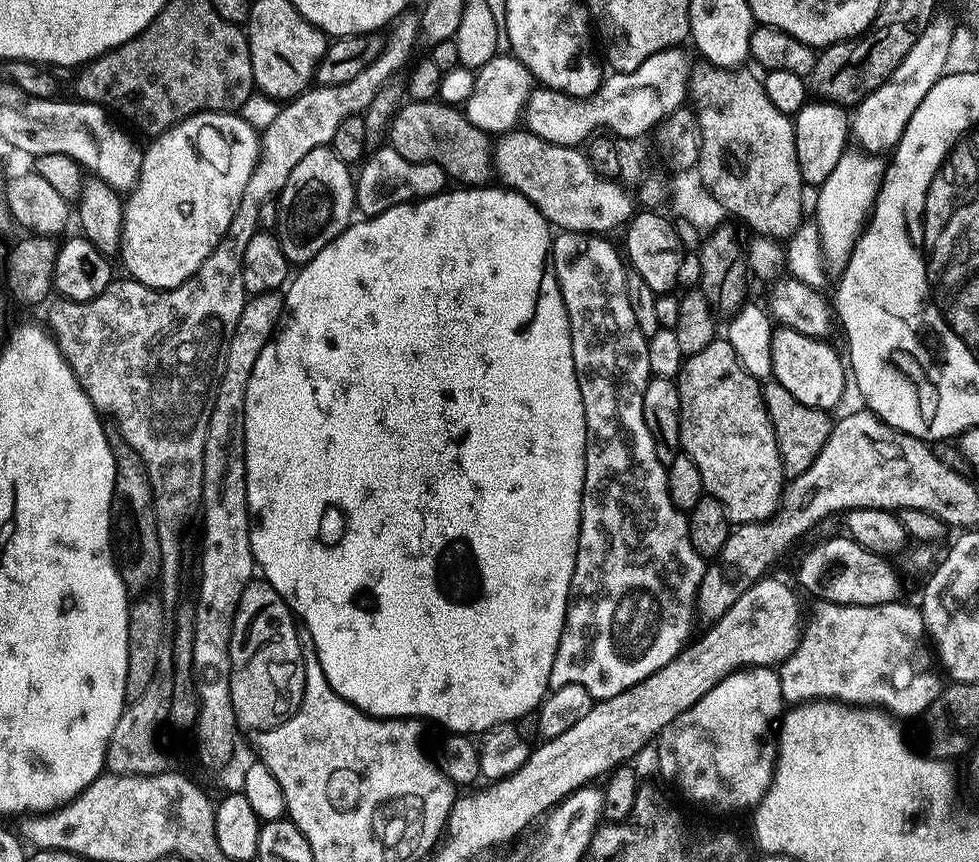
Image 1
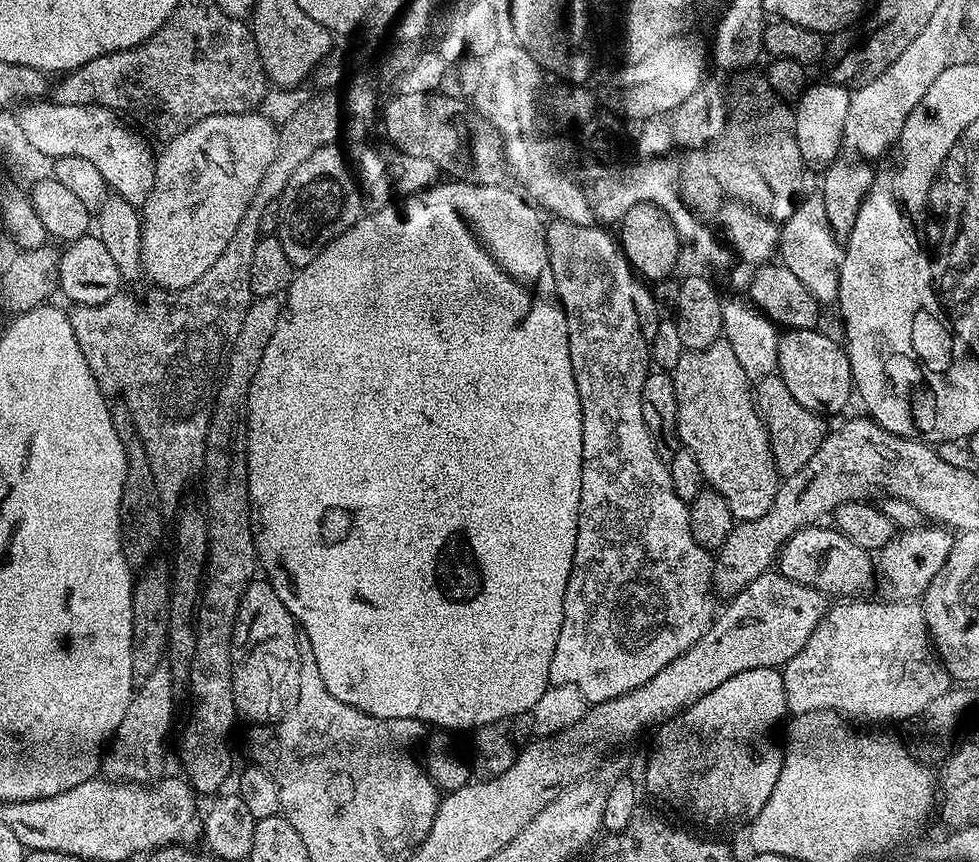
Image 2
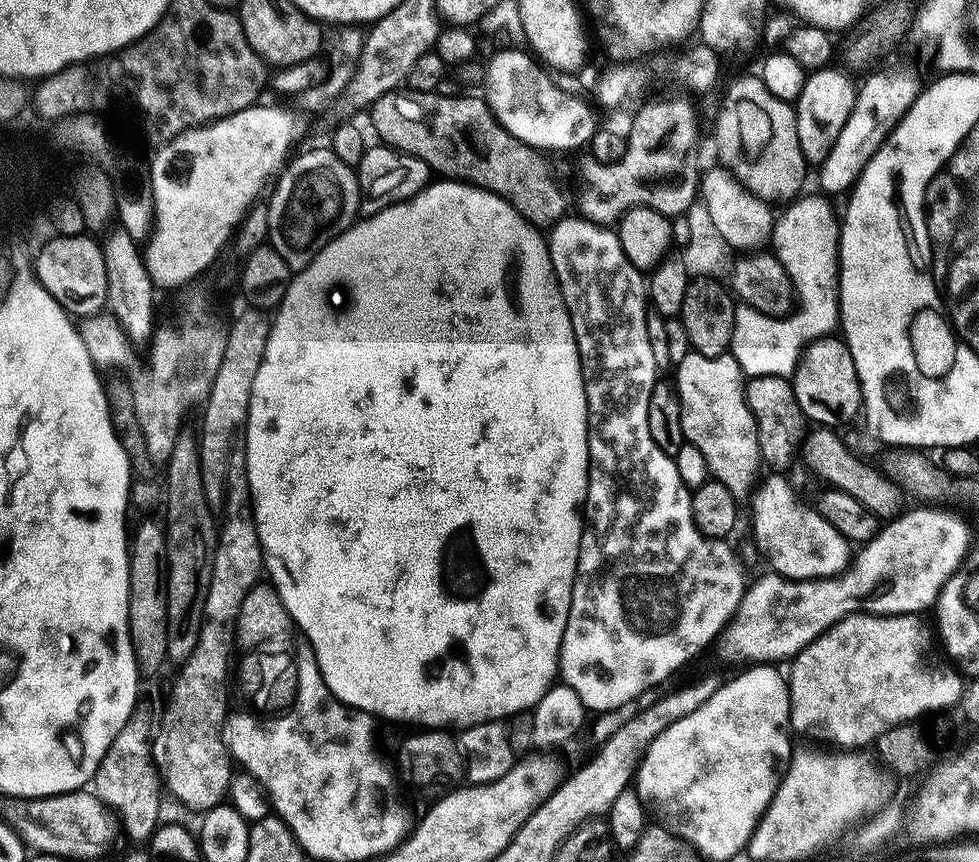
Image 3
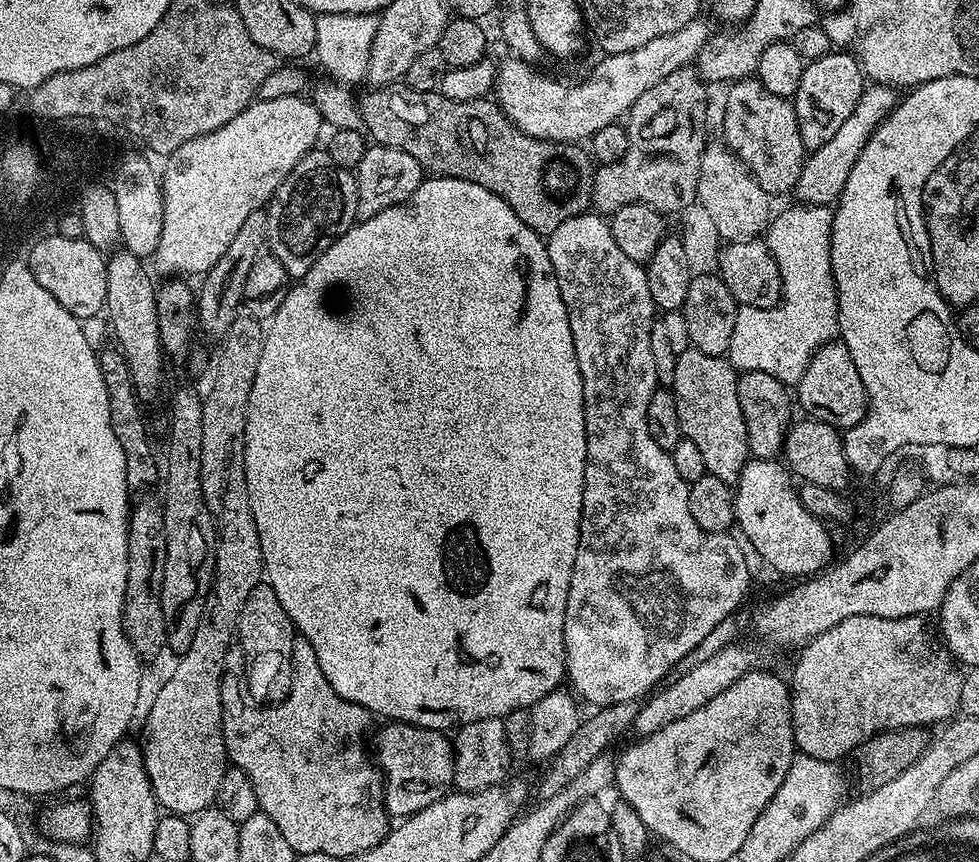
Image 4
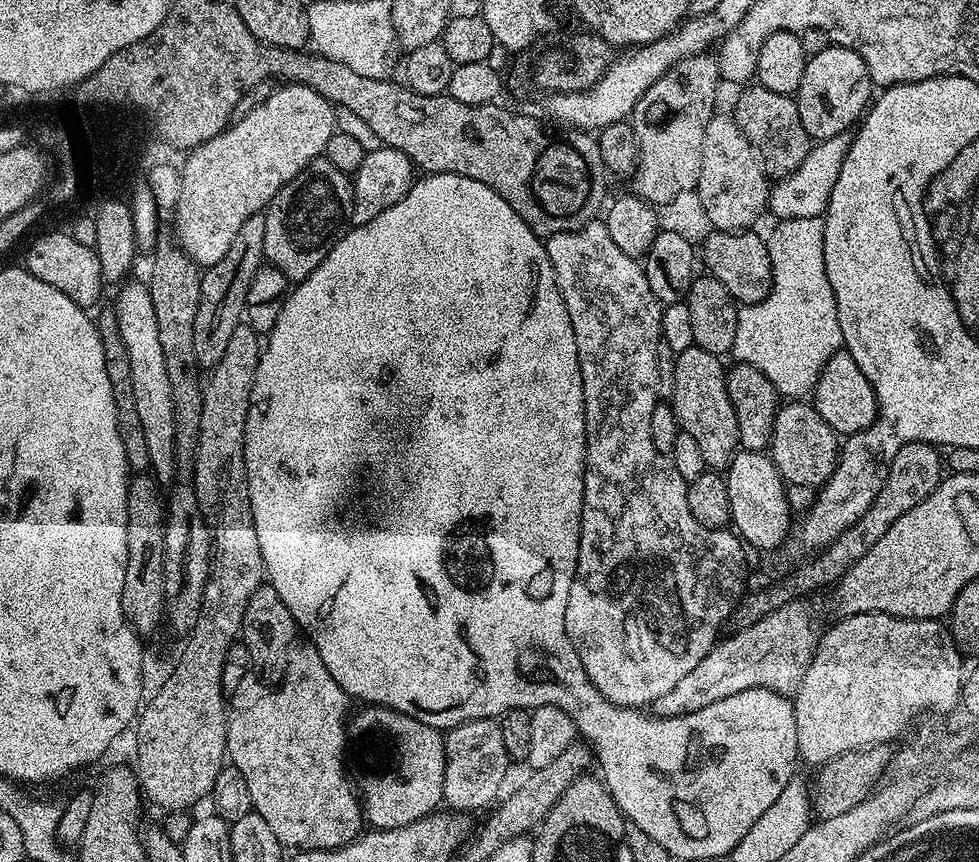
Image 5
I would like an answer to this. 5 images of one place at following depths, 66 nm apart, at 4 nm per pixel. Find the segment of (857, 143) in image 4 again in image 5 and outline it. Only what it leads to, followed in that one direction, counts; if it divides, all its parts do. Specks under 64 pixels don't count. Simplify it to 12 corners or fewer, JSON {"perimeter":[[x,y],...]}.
{"perimeter":[[849,133],[817,141],[769,189],[779,221],[823,215]]}

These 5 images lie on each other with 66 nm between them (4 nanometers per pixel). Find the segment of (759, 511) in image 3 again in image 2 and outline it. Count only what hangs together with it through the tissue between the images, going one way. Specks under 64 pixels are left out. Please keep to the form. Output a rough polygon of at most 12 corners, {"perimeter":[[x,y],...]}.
{"perimeter":[[835,527],[778,553],[780,575],[832,598],[872,588],[874,560]]}

